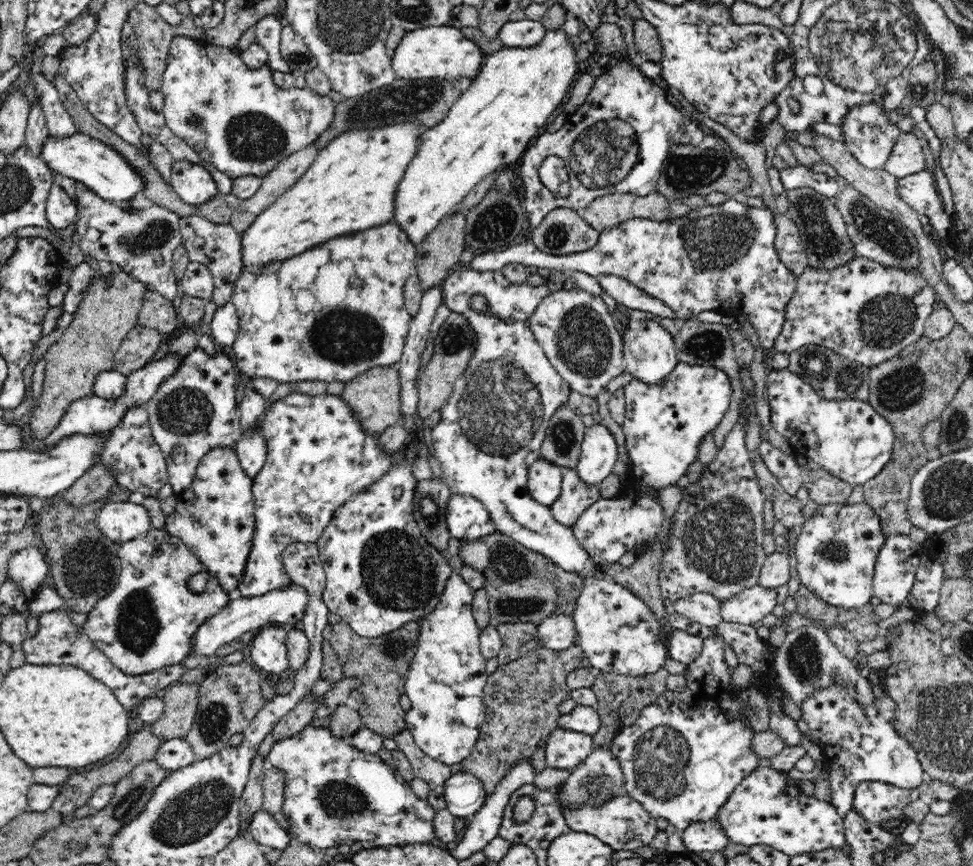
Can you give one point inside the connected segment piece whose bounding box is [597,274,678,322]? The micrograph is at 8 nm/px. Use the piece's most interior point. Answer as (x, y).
(626, 294)

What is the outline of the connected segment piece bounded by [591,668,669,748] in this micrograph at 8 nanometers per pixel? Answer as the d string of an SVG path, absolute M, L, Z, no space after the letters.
M664 668L650 675L642 676L597 673L595 683L591 686L591 689L599 700L596 706L597 713L601 717L602 726L606 728L606 730L600 730L600 732L606 732L606 734L598 732L598 736L594 736L594 747L610 747L618 733L627 726L634 724L634 721L640 716L642 708L648 706L648 704L652 704L660 695L665 694L668 676L668 670Z

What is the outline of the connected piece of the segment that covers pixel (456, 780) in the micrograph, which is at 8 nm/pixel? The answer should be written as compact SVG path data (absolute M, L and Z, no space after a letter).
M458 772L444 782L446 809L455 817L469 818L485 803L486 791L477 776Z

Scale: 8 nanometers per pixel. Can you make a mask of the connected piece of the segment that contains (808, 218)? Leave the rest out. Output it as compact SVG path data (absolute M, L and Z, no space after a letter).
M810 188L786 191L789 200L785 215L799 228L800 240L807 255L807 265L832 270L854 260L856 249L847 233L846 223L833 199L820 195Z

